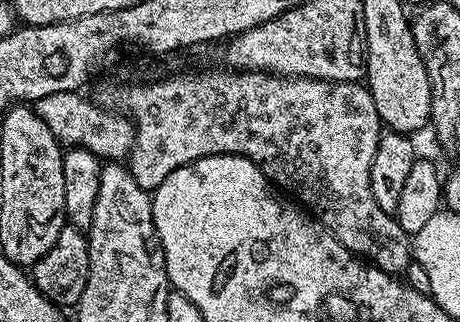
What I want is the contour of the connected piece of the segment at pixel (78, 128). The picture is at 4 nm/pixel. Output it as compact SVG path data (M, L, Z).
M63 91L52 93L47 97L36 100L34 110L46 121L56 139L63 141L65 146L82 146L90 149L90 153L97 155L102 161L124 161L132 151L136 140L136 128L127 114L119 115L116 111L107 111L104 107L82 97L81 92Z

